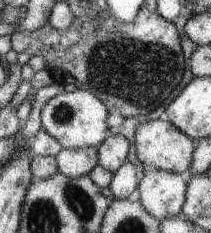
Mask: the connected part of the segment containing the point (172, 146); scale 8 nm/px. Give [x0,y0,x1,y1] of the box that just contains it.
[135,118,195,175]

